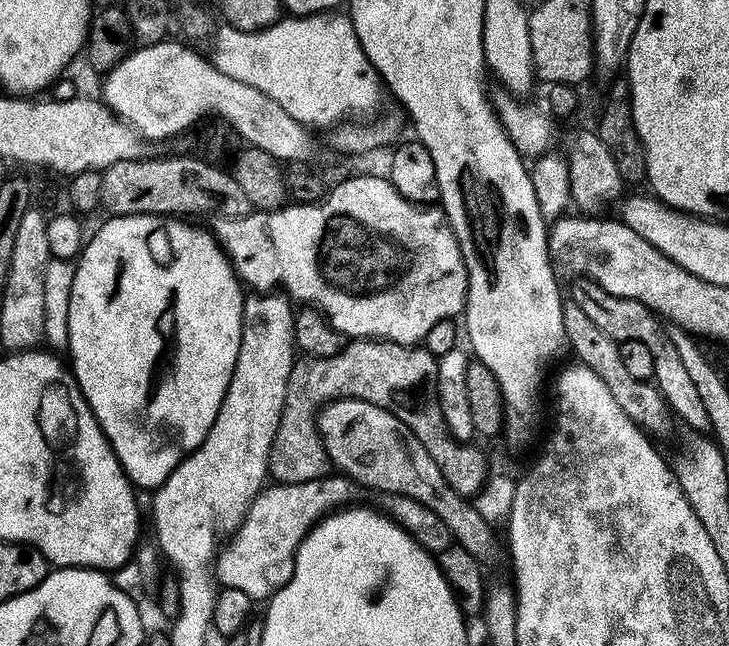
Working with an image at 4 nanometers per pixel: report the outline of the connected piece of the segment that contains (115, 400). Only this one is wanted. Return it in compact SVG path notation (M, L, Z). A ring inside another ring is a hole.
M112 216L92 237L90 235L87 237L74 264L76 273L73 278L73 289L70 290L69 340L66 349L67 355L72 355L70 371L75 376L76 385L80 387L80 392L86 398L94 418L104 431L105 438L111 442L122 470L140 490L159 488L186 459L188 453L193 452L204 441L210 426L214 426L214 418L218 418L222 398L226 398L226 390L230 386L230 378L238 362L246 292L240 277L232 269L232 263L224 255L223 248L216 243L216 237L211 231L204 229L203 232L192 224L195 223L163 216Z

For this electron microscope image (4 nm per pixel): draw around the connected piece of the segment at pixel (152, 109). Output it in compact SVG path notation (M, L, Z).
M165 38L148 47L137 47L129 51L117 66L103 77L104 96L102 100L115 115L119 116L125 124L131 124L145 141L166 140L184 132L195 120L210 114L221 116L238 135L245 141L245 145L264 150L277 162L284 160L308 160L312 156L312 142L308 138L309 132L305 125L300 124L274 98L262 94L254 86L241 80L230 78L216 69L215 63L203 60L187 43L179 39Z

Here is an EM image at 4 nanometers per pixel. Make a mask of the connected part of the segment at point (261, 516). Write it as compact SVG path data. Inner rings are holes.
M329 474L321 480L304 483L270 484L261 489L259 495L252 500L251 506L244 514L240 527L232 534L227 544L217 553L214 562L214 576L221 587L245 591L254 602L269 599L276 589L288 580L289 569L295 560L297 547L305 538L305 534L319 523L324 516L347 505L356 490L355 483L342 474Z

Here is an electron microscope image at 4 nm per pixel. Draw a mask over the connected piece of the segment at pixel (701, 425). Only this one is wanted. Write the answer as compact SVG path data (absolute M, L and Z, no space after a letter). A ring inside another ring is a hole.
M576 278L571 281L572 292L570 299L578 302L578 306L589 316L590 322L602 330L610 339L617 342L629 340L630 342L643 342L650 354L654 356L654 383L665 404L668 405L671 415L676 416L692 428L697 428L697 433L704 434L709 431L706 410L702 407L702 398L698 398L698 386L689 377L688 371L682 367L682 358L678 358L678 350L674 350L671 339L660 329L661 321L657 319L649 308L633 300L620 300L617 296L606 294L602 286L593 280Z

